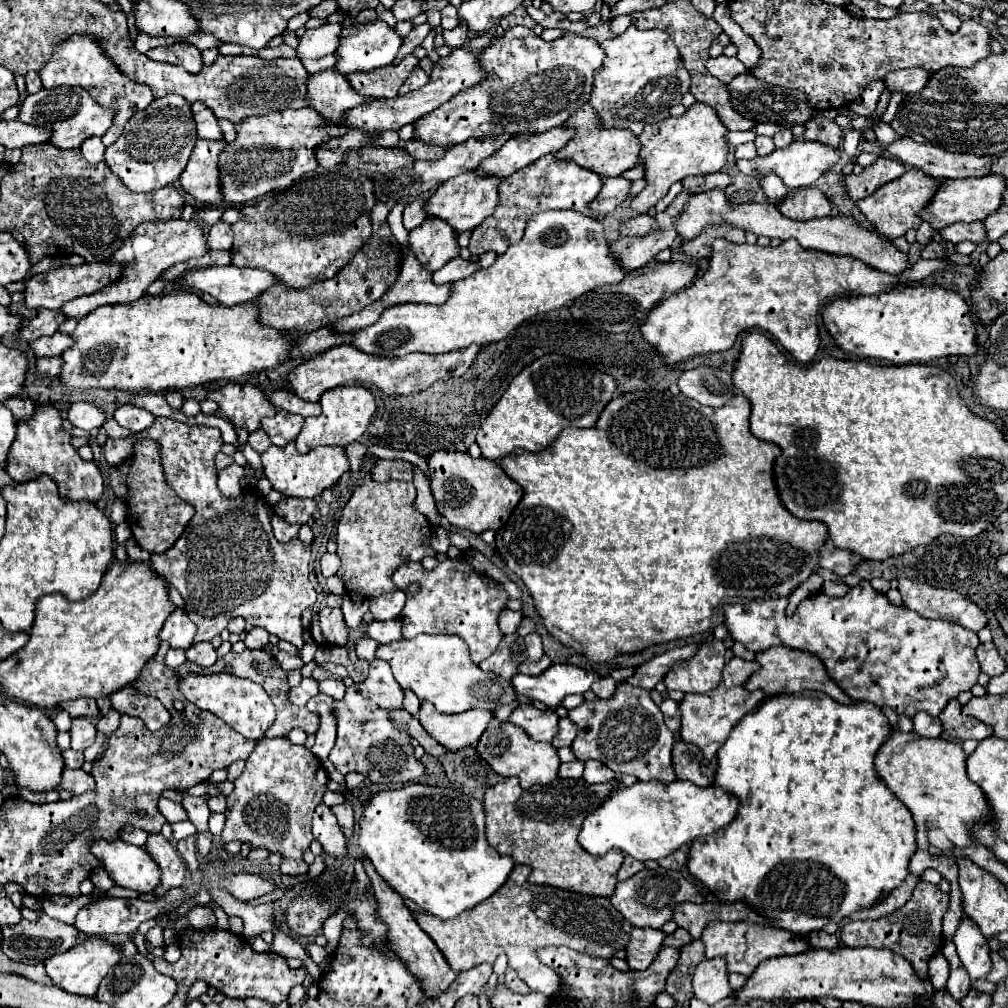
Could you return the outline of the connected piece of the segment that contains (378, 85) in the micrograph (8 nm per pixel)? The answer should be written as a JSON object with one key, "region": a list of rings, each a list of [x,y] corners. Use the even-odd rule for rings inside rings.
{"region":[[[408,54],[398,64],[374,68],[374,72],[352,72],[352,76],[346,78],[352,88],[366,98],[396,98],[400,86],[418,68],[418,62],[414,54]]]}

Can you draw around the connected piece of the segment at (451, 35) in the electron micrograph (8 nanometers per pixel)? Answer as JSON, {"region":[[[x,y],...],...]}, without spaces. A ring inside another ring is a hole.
{"region":[[[460,22],[454,30],[444,30],[442,36],[444,36],[444,40],[446,40],[448,46],[456,46],[458,48],[458,46],[462,46],[468,40],[470,30],[468,30],[466,22]]]}

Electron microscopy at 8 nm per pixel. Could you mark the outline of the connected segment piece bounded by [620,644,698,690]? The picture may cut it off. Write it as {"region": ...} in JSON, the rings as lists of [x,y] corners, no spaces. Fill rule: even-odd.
{"region":[[[688,644],[688,646],[682,646],[682,648],[668,650],[668,652],[660,654],[660,656],[656,656],[656,658],[652,658],[650,662],[638,666],[634,675],[622,680],[620,684],[632,684],[636,688],[652,690],[678,660],[684,660],[684,658],[692,656],[696,652],[696,648],[698,648],[696,644]]]}

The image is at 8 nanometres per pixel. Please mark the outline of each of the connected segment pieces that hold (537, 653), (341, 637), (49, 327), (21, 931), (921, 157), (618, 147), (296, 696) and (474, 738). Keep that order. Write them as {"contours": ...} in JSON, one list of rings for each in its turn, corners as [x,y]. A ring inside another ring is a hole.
{"contours":[[[[528,634],[526,638],[524,638],[524,642],[526,642],[526,650],[528,650],[528,658],[530,660],[540,660],[540,656],[544,654],[542,652],[542,642],[540,642],[540,636],[538,634]]],[[[322,608],[318,614],[320,628],[324,634],[324,640],[332,646],[346,646],[348,642],[348,626],[344,622],[342,610],[338,608]]],[[[38,310],[38,316],[24,320],[22,330],[18,334],[18,340],[24,342],[32,342],[40,336],[48,336],[54,334],[58,330],[58,326],[66,320],[66,316],[60,316],[60,312],[52,312],[52,310]]],[[[40,910],[40,920],[38,922],[28,922],[28,920],[22,920],[20,924],[16,926],[2,926],[2,932],[4,932],[4,940],[2,940],[2,952],[12,958],[12,960],[20,960],[24,964],[38,964],[38,962],[44,962],[48,960],[48,956],[54,956],[54,954],[62,954],[62,952],[68,952],[74,944],[76,944],[76,936],[78,936],[78,930],[62,920],[56,920],[56,918],[50,918],[48,914],[44,914]]],[[[900,138],[898,142],[886,146],[886,150],[904,164],[920,168],[936,178],[980,178],[992,172],[988,164],[996,160],[996,156],[952,154],[938,146],[916,144],[910,138]]],[[[588,102],[580,110],[576,110],[564,124],[568,124],[570,128],[576,128],[576,134],[562,150],[556,152],[556,158],[572,160],[578,166],[596,172],[602,178],[620,176],[622,172],[642,164],[642,160],[638,156],[638,152],[640,152],[638,136],[634,132],[628,132],[628,130],[600,128],[600,124],[596,124],[596,112],[592,112],[592,106]]],[[[302,678],[302,682],[290,690],[290,702],[294,702],[296,706],[306,706],[306,702],[316,696],[320,690],[318,690],[318,680],[314,678]]],[[[422,700],[418,718],[424,730],[432,738],[436,738],[448,750],[456,752],[468,744],[476,744],[494,716],[492,712],[484,712],[484,710],[468,710],[462,714],[442,714],[434,708],[432,702]]]]}

